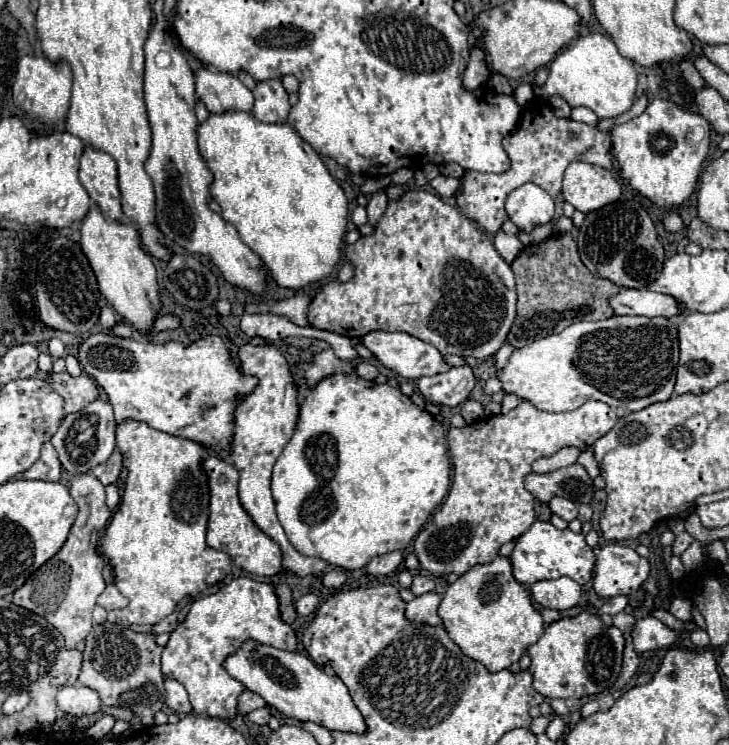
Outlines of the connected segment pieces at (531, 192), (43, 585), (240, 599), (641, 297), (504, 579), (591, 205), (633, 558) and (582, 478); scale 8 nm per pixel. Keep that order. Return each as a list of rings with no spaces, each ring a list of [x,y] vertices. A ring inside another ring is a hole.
[[[528,182],[510,192],[506,200],[506,212],[510,220],[530,232],[534,226],[548,224],[554,216],[554,200],[540,186]]]
[[[88,472],[76,474],[70,480],[70,496],[78,504],[80,512],[68,534],[66,544],[52,560],[48,560],[40,570],[36,570],[20,590],[14,592],[14,604],[20,604],[30,612],[46,616],[46,620],[60,630],[66,640],[66,646],[76,648],[92,630],[92,610],[96,598],[106,588],[102,578],[104,560],[98,552],[98,542],[102,530],[112,518],[112,512],[106,506],[106,492],[102,482]]]
[[[240,576],[222,585],[216,594],[202,596],[192,602],[186,620],[178,624],[178,628],[170,634],[168,644],[164,646],[162,672],[164,676],[184,684],[196,714],[216,716],[222,720],[234,718],[236,698],[244,686],[226,674],[222,662],[248,638],[274,648],[296,650],[296,634],[280,620],[278,598],[272,584],[262,584],[248,576]]]
[[[622,288],[618,294],[610,296],[610,308],[616,316],[678,316],[680,304],[666,294],[650,292],[650,290],[630,290]]]
[[[496,558],[490,564],[474,566],[448,586],[438,616],[448,636],[472,660],[482,662],[490,672],[502,672],[516,664],[532,642],[544,632],[544,620],[532,604],[530,592],[512,576],[510,558]]]
[[[574,162],[564,172],[562,196],[580,212],[594,212],[620,198],[620,184],[614,176],[594,164]]]
[[[620,542],[596,546],[594,566],[594,590],[600,598],[612,598],[620,594],[634,594],[648,578],[650,562],[642,558],[634,548]]]
[[[580,464],[560,468],[548,474],[528,474],[524,478],[526,490],[540,502],[550,502],[554,496],[566,496],[574,502],[590,502],[594,496],[594,484],[588,472]]]

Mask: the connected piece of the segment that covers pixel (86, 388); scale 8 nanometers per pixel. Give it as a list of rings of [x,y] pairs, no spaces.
[[[52,372],[52,386],[66,400],[66,404],[64,404],[66,414],[80,412],[92,400],[98,398],[98,386],[86,374],[72,378],[68,372],[62,372],[62,374]]]

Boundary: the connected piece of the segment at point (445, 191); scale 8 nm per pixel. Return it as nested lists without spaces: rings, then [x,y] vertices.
[[[436,176],[432,182],[430,182],[430,186],[442,196],[442,198],[450,198],[450,196],[454,196],[454,192],[456,192],[456,188],[460,186],[460,182],[456,180],[456,178],[448,178],[448,176]]]

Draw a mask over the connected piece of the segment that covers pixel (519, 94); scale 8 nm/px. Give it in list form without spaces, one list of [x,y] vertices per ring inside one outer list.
[[[518,84],[516,88],[514,88],[514,98],[516,98],[516,102],[520,104],[520,106],[526,106],[532,98],[534,98],[534,94],[532,94],[532,86],[530,84]]]

